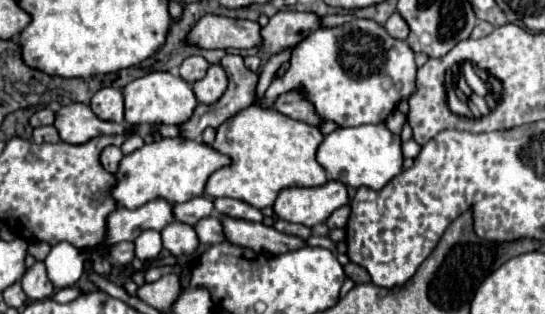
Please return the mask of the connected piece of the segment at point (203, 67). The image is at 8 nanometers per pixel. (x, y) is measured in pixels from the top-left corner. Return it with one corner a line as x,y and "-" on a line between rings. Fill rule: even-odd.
188,56
188,58
180,64
180,76
182,76
188,84
194,84
196,80
204,78
208,66
210,66
210,64
208,64
202,56

